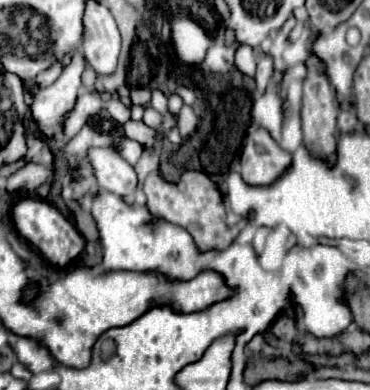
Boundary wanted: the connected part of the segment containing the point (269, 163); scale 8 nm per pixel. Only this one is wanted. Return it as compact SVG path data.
M263 128L255 136L247 136L241 154L241 176L249 186L273 184L289 166L293 156L277 146L277 142Z

